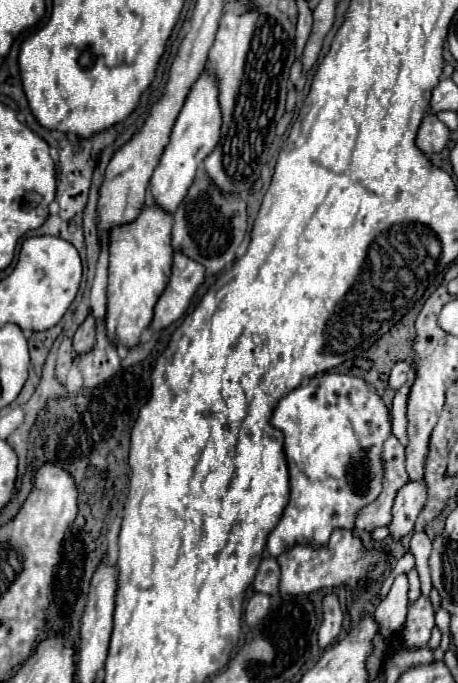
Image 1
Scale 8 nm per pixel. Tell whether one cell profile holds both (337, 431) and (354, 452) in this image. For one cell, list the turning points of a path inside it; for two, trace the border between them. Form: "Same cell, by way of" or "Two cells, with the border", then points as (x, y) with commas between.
Same cell, by way of (348, 440)

